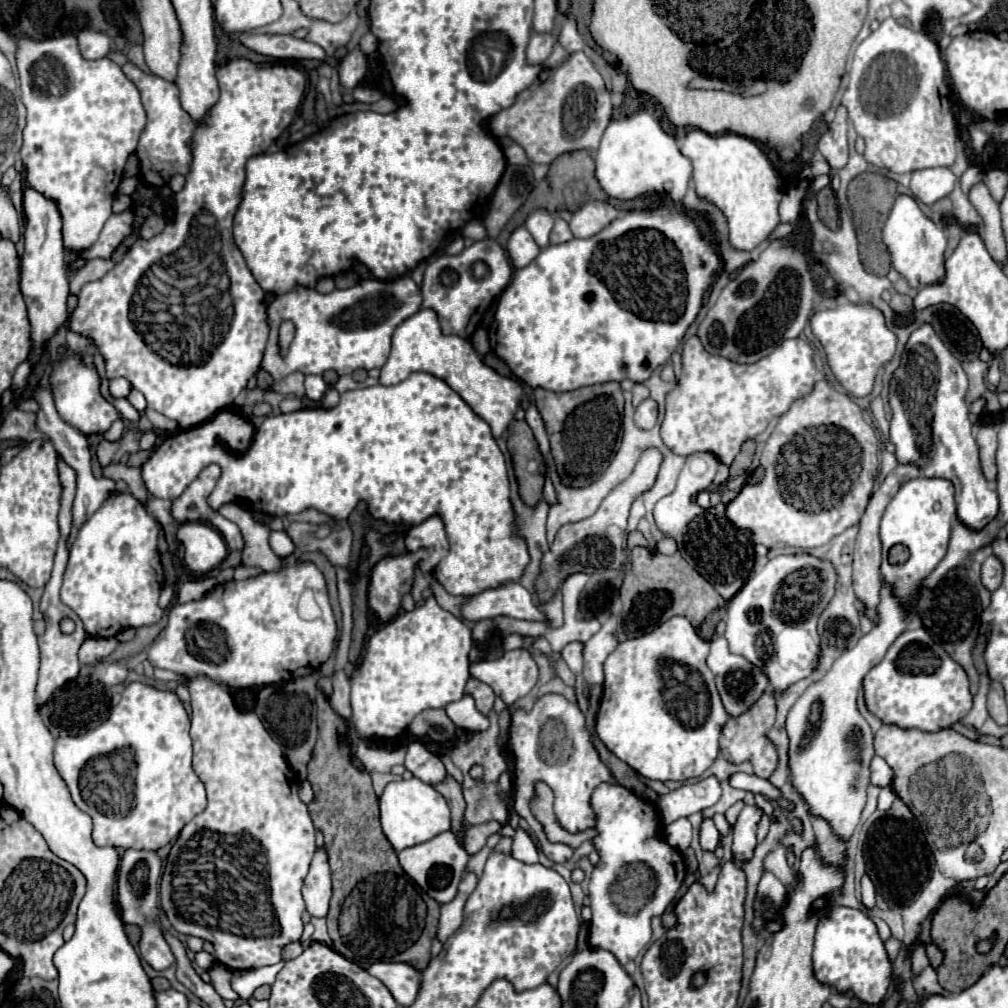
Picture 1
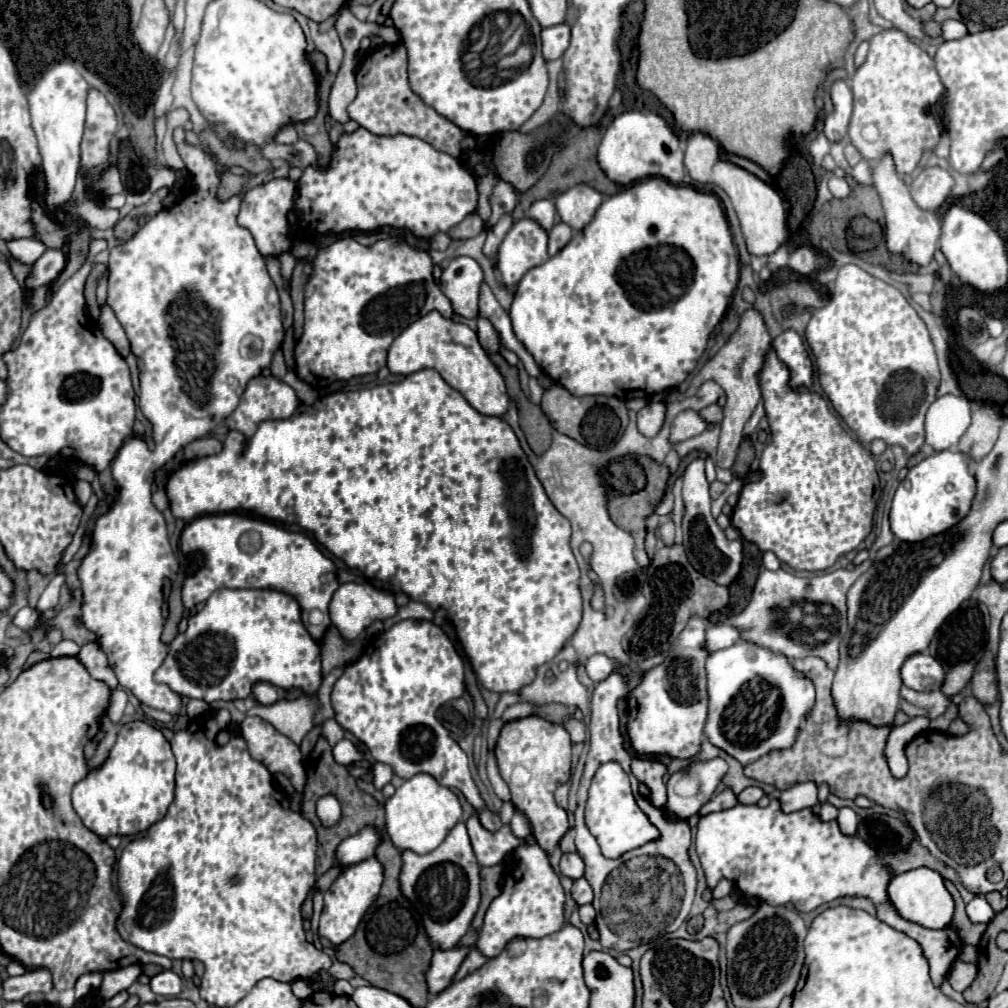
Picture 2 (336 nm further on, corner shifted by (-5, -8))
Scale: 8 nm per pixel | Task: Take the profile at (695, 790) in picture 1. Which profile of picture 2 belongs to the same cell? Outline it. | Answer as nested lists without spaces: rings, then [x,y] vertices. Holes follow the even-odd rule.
[[[712,758],[706,762],[692,760],[686,770],[674,772],[668,778],[668,800],[664,808],[682,820],[698,814],[698,810],[714,794],[726,770],[728,764],[722,758]]]

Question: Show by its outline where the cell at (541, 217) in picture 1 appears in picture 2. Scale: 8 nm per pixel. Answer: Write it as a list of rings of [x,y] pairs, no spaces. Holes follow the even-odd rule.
[[[536,200],[530,210],[526,212],[528,218],[536,218],[544,230],[550,230],[554,226],[554,216],[556,216],[556,206],[552,200]]]

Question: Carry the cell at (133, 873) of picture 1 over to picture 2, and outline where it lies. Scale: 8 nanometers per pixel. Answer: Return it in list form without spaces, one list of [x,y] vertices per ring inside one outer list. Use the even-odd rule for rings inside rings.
[[[164,970],[150,980],[150,988],[154,994],[164,998],[176,998],[182,990],[182,978],[176,976],[172,970]]]

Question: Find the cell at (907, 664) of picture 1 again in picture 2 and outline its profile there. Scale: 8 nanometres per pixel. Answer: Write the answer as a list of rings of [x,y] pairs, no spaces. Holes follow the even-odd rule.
[[[920,652],[910,656],[902,666],[902,682],[904,686],[924,692],[924,690],[936,690],[944,682],[944,670],[936,658],[932,658],[928,652]]]

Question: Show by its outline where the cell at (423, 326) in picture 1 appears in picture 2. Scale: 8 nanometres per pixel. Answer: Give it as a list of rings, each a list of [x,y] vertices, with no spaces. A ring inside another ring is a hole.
[[[432,310],[426,316],[412,322],[390,346],[388,368],[392,374],[412,374],[424,368],[440,372],[440,376],[458,390],[480,414],[502,416],[508,410],[508,394],[498,368],[488,358],[486,350],[478,342],[478,334],[462,322],[444,318]]]

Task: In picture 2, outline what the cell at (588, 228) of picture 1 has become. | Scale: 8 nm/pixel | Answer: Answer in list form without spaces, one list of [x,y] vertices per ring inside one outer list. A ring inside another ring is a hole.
[[[576,184],[556,196],[554,204],[562,222],[566,222],[574,232],[580,232],[592,220],[592,214],[596,214],[596,206],[600,206],[602,200],[604,196],[592,186]]]

